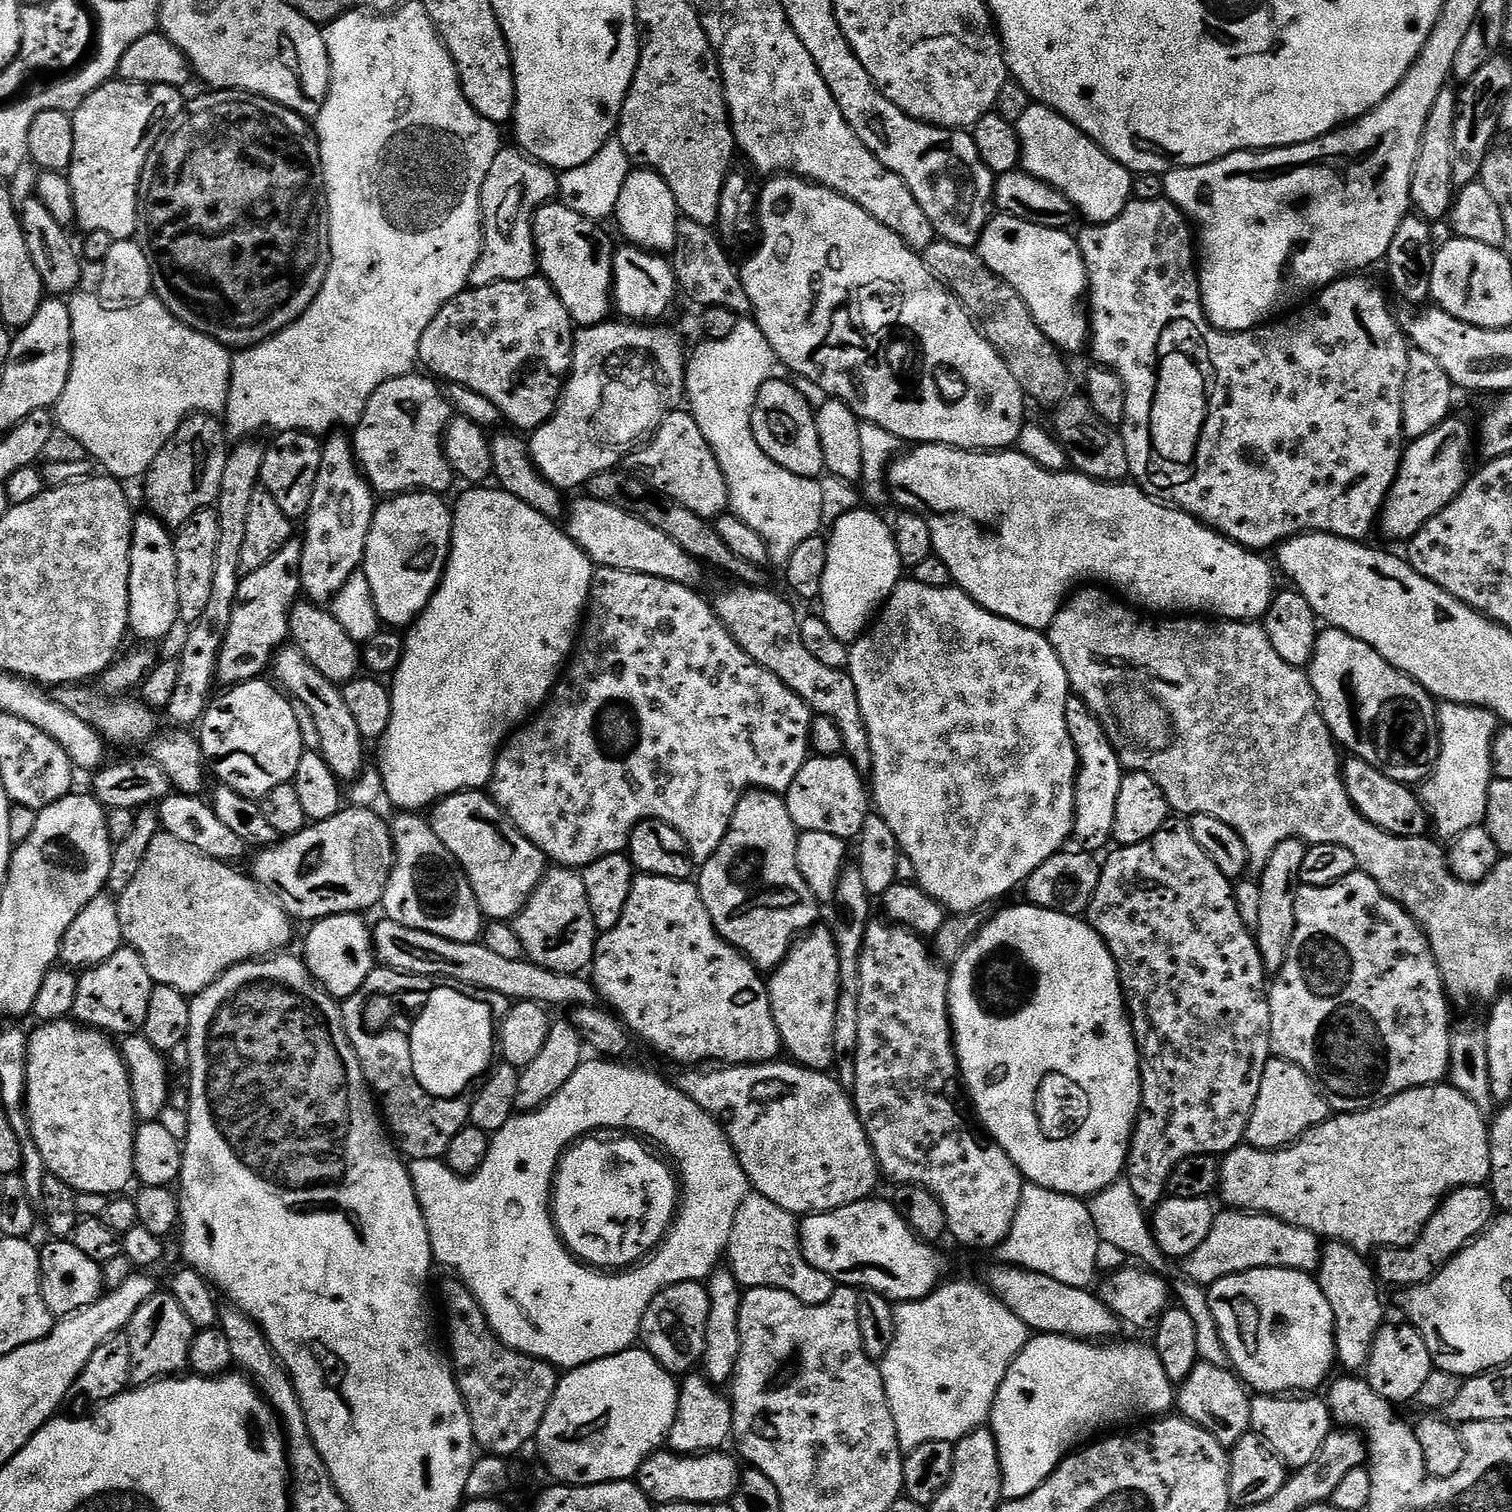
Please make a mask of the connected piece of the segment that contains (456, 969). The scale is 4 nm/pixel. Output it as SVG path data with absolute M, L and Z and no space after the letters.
M380 918L380 921L374 924L372 946L375 959L383 967L393 968L406 976L437 976L443 980L457 980L471 988L480 988L493 997L505 996L508 1002L525 1000L542 1004L549 1010L571 1010L578 1006L595 1005L598 1000L595 984L583 975L558 974L527 958L502 958L488 949L483 942L450 942L450 938L438 938L438 934L414 930L410 926L402 926L402 922L387 918Z

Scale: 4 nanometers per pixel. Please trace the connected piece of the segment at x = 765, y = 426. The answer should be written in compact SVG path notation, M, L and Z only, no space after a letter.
M787 379L771 380L762 386L762 390L758 390L752 411L752 429L758 446L762 446L762 450L778 462L778 466L790 470L790 474L814 480L821 475L819 472L825 471L815 411Z

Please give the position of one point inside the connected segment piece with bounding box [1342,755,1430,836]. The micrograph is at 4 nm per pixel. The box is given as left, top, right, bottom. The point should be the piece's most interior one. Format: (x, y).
(1396, 808)

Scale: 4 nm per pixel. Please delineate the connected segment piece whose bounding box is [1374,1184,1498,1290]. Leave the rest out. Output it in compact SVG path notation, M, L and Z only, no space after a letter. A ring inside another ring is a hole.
M1475 1184L1462 1186L1449 1192L1444 1201L1434 1210L1430 1222L1422 1234L1408 1248L1381 1248L1375 1253L1376 1279L1381 1285L1397 1290L1413 1288L1433 1280L1463 1248L1467 1248L1476 1237L1487 1232L1492 1221L1497 1219L1498 1205L1492 1197L1491 1187Z

